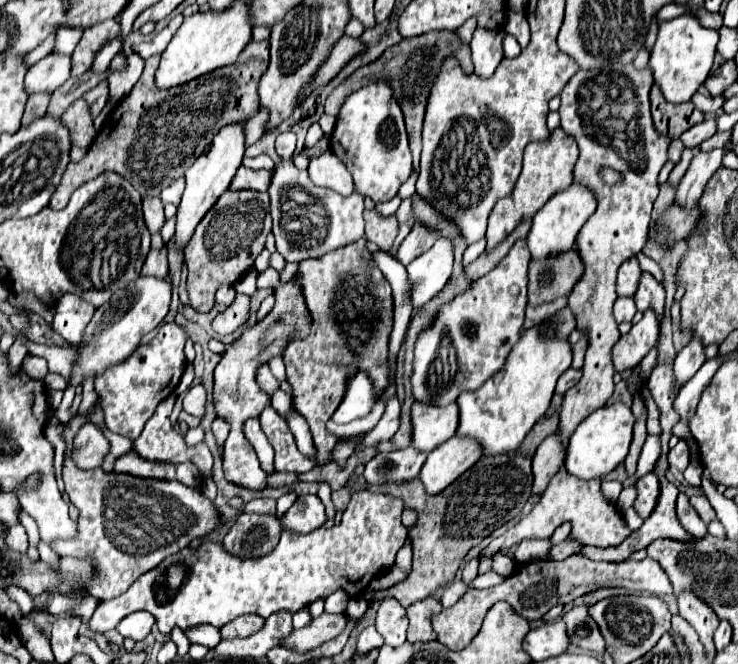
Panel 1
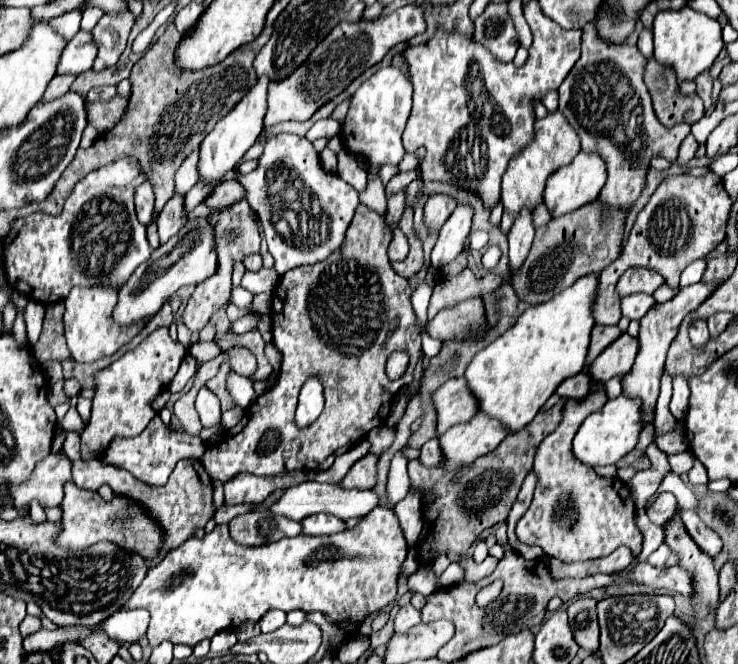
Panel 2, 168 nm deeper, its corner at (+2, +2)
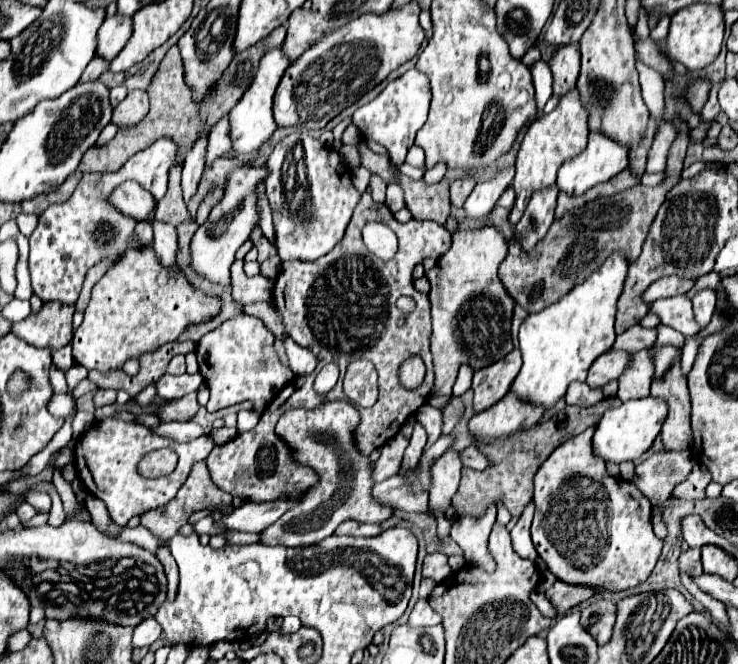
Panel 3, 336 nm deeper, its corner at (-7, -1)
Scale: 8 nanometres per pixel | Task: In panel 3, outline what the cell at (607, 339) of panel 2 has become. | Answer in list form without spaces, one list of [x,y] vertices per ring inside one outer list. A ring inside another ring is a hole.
[[[634,325],[616,337],[612,349],[624,349],[628,353],[636,353],[644,347],[650,347],[654,341],[656,341],[656,329],[644,329],[640,325]]]

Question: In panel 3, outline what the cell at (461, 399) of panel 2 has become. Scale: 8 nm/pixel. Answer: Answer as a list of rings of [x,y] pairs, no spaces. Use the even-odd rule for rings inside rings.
[[[514,349],[500,361],[492,363],[490,367],[482,367],[474,373],[472,389],[474,389],[474,413],[480,413],[494,403],[498,403],[510,389],[514,375],[518,375],[522,367],[520,351]]]

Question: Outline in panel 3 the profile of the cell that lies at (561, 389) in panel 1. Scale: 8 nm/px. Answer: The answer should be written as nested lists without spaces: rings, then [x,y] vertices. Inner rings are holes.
[[[572,383],[566,393],[566,403],[568,405],[578,405],[578,407],[590,407],[598,401],[602,401],[602,389],[592,389],[588,383]]]

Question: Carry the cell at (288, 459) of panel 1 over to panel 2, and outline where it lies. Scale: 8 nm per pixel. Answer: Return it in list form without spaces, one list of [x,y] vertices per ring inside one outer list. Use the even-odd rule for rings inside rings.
[[[359,204],[353,216],[345,240],[337,252],[327,256],[323,262],[311,266],[299,266],[285,272],[275,290],[271,302],[271,332],[273,344],[281,352],[281,374],[279,382],[261,394],[247,410],[241,422],[227,430],[227,434],[213,446],[209,446],[201,458],[207,474],[221,484],[229,482],[233,476],[243,472],[255,476],[271,476],[285,470],[327,470],[333,460],[347,450],[351,450],[359,440],[363,440],[373,428],[379,428],[391,410],[391,400],[403,386],[411,384],[415,366],[421,356],[421,322],[417,320],[411,306],[411,288],[405,278],[395,274],[391,260],[387,256],[387,246],[393,234],[385,224],[385,218],[365,204]],[[395,316],[401,316],[399,330],[393,338],[387,336],[389,324]],[[403,350],[409,354],[411,364],[407,374],[391,382],[385,374],[385,362],[391,352]],[[309,376],[319,376],[325,388],[325,408],[321,416],[307,428],[295,424],[295,408],[301,386]]]

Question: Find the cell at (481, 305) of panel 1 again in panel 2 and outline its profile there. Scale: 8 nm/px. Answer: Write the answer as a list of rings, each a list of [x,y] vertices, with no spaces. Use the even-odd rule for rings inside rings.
[[[523,208],[521,216],[517,216],[513,228],[509,230],[507,238],[509,238],[509,270],[515,272],[521,268],[521,264],[525,262],[531,244],[533,244],[533,210],[531,208]]]

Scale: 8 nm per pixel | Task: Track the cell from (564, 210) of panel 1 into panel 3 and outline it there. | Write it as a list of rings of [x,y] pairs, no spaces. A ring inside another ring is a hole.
[[[590,133],[588,137],[588,147],[574,159],[568,159],[560,171],[558,171],[558,179],[556,185],[562,193],[568,195],[584,195],[588,189],[592,189],[598,183],[606,183],[612,177],[616,177],[620,171],[624,171],[628,167],[628,151],[622,149],[622,145],[618,145],[616,141],[608,139],[602,133]]]

